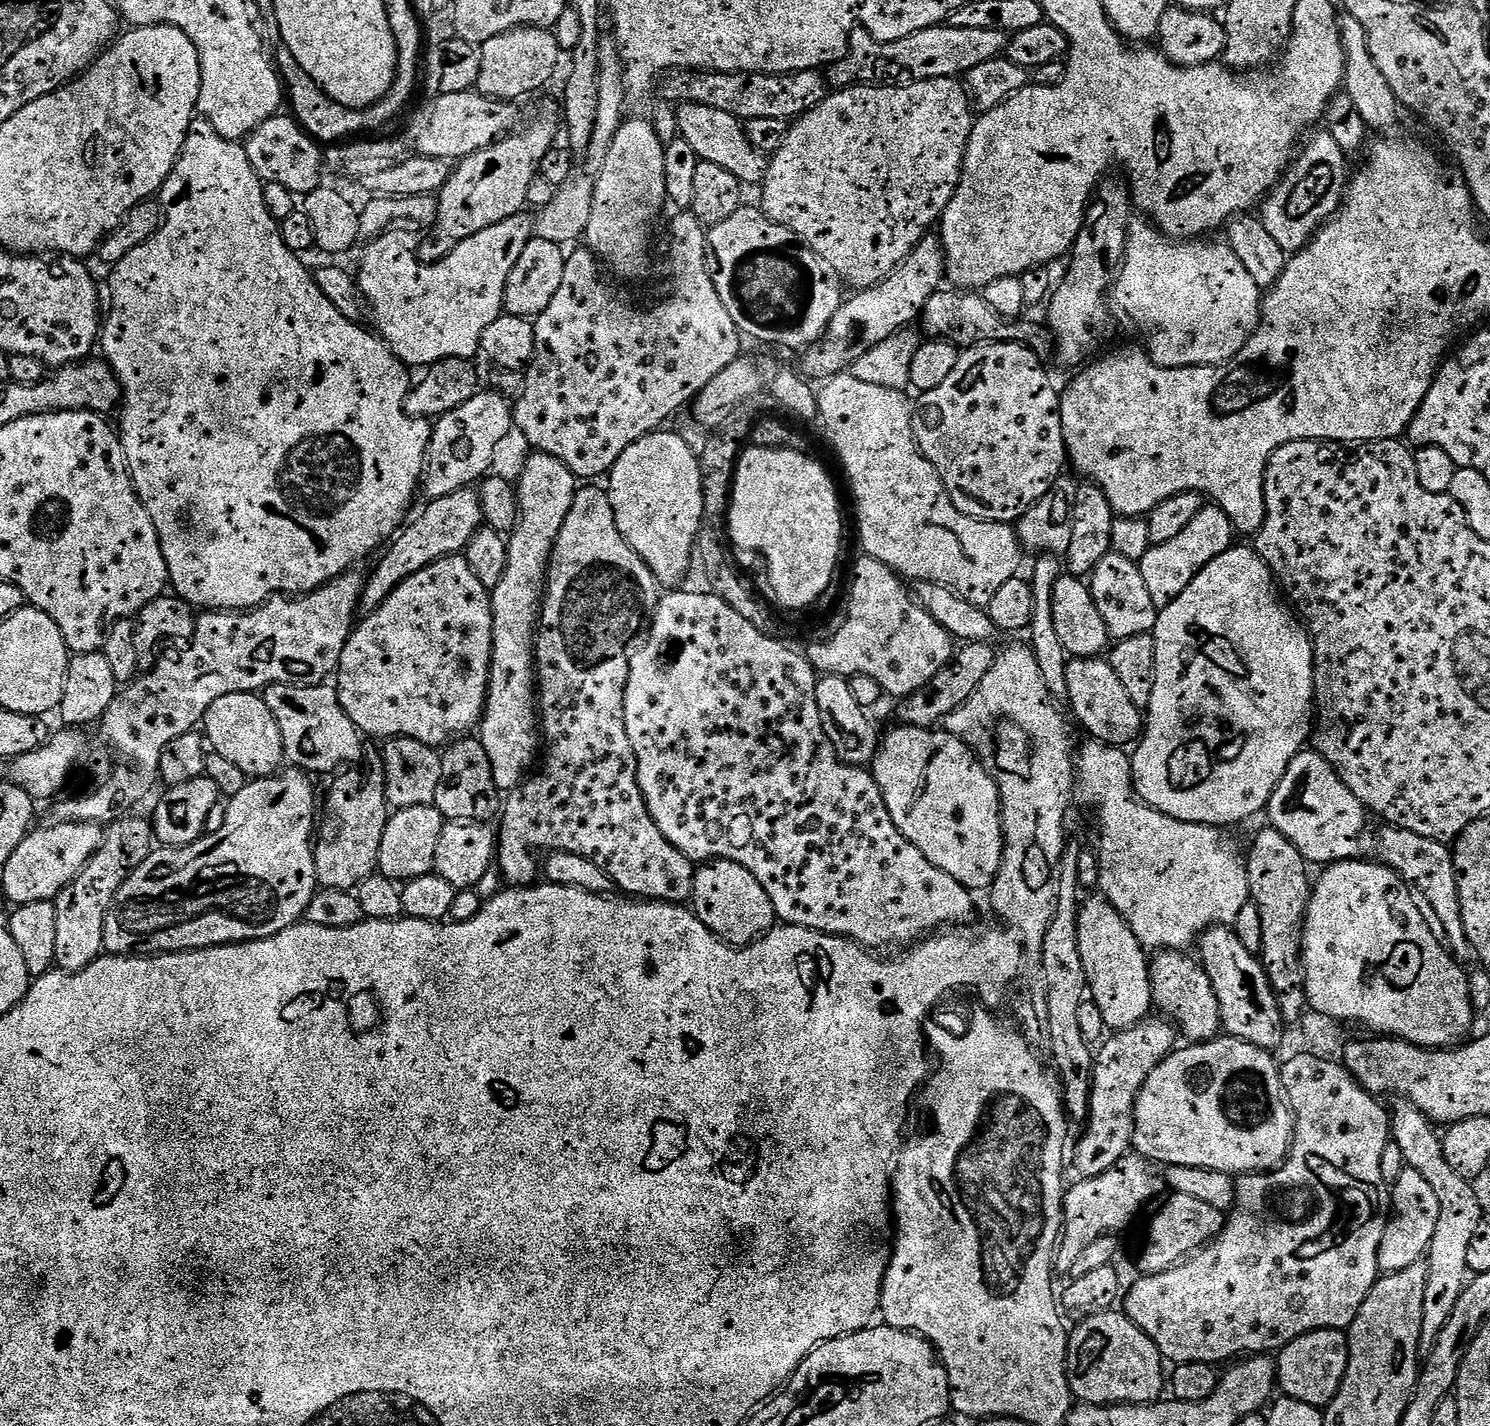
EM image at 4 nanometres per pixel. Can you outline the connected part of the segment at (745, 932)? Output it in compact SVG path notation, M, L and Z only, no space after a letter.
M713 860L696 868L690 908L719 940L737 950L767 936L778 920L770 894L762 890L762 882L746 866L729 860Z

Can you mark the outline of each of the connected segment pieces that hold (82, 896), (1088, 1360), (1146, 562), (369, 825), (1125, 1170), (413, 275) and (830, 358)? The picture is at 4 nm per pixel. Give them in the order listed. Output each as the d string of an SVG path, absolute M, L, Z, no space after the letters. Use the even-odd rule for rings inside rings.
M125 815L107 825L99 850L88 864L56 895L58 914L58 950L56 968L62 972L80 972L99 960L104 952L104 927L116 891L128 880L134 865L143 862L154 851L154 829L147 819Z
M1101 1310L1089 1315L1068 1337L1068 1381L1073 1397L1086 1404L1155 1404L1164 1392L1166 1361L1158 1346L1120 1310Z
M1206 506L1195 516L1194 522L1190 522L1190 526L1186 526L1186 530L1182 530L1182 534L1174 538L1174 542L1153 544L1138 563L1142 578L1146 581L1146 590L1150 590L1150 598L1154 598L1156 609L1170 606L1174 598L1178 598L1178 594L1182 594L1182 590L1186 590L1186 586L1194 582L1196 575L1207 564L1214 562L1218 554L1233 547L1232 536L1234 537L1234 529L1230 517L1221 508Z
M380 754L370 756L363 761L364 772L341 771L333 779L337 780L328 792L328 812L336 823L336 837L325 844L317 843L314 848L316 883L320 888L352 892L360 887L363 880L377 875L380 866L380 843L382 834L386 834L390 805L386 798L384 757Z
M1129 1154L1110 1170L1097 1176L1077 1179L1077 1184L1067 1189L1064 1193L1064 1231L1054 1257L1054 1268L1057 1273L1068 1274L1071 1266L1081 1257L1082 1250L1097 1242L1103 1236L1116 1236L1123 1228L1132 1224L1132 1219L1143 1210L1152 1196L1152 1176L1147 1172L1145 1161Z
M528 214L511 216L457 244L451 252L434 264L421 264L418 259L418 239L404 226L396 226L376 237L367 245L360 260L358 287L361 297L372 307L375 331L386 341L392 353L405 365L424 364L431 366L439 360L458 358L472 360L475 352L481 351L480 339L490 326L504 312L504 291L522 250L534 238L534 220Z
M929 234L921 240L903 262L888 275L869 288L859 289L857 296L847 297L840 309L834 314L828 331L817 344L803 349L805 377L813 381L827 382L834 376L847 373L852 363L866 350L872 350L878 342L893 339L907 324L912 324L921 317L926 302L938 291L946 280L946 261L944 246L940 237ZM816 379L816 380L815 380Z

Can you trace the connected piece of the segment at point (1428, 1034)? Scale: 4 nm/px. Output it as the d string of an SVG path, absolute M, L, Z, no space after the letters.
M1364 858L1337 860L1335 864L1327 865L1321 871L1324 873L1317 880L1315 877L1314 883L1311 885L1308 912L1304 916L1304 933L1300 939L1300 966L1304 974L1303 990L1307 1007L1311 1011L1328 1016L1329 1021L1357 1020L1358 1023L1373 1028L1376 1031L1373 1033L1383 1034L1388 1038L1406 1040L1409 1044L1416 1045L1417 1048L1447 1049L1449 1046L1463 1041L1467 1037L1464 1035L1472 1028L1472 992L1468 989L1468 976L1460 969L1459 962L1440 945L1435 930L1428 925L1429 917L1417 907L1411 895L1404 896L1405 889L1402 887L1399 875L1383 863L1375 863L1367 864Z

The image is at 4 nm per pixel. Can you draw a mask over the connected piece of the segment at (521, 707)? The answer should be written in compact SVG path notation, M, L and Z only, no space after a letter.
M533 451L531 455L520 472L520 484L518 480L515 485L516 501L520 504L520 520L507 537L506 574L502 574L502 582L498 582L498 586L490 592L492 669L488 679L488 705L484 707L484 715L478 725L478 739L486 746L486 754L490 754L490 770L494 770L494 782L504 794L519 788L524 783L530 769L537 763L538 753L542 748L542 736L538 731L536 637L548 579L548 563L552 561L556 539L562 530L562 522L566 522L566 514L570 514L570 506L574 502L574 494L578 487L578 477L558 458L537 451Z

